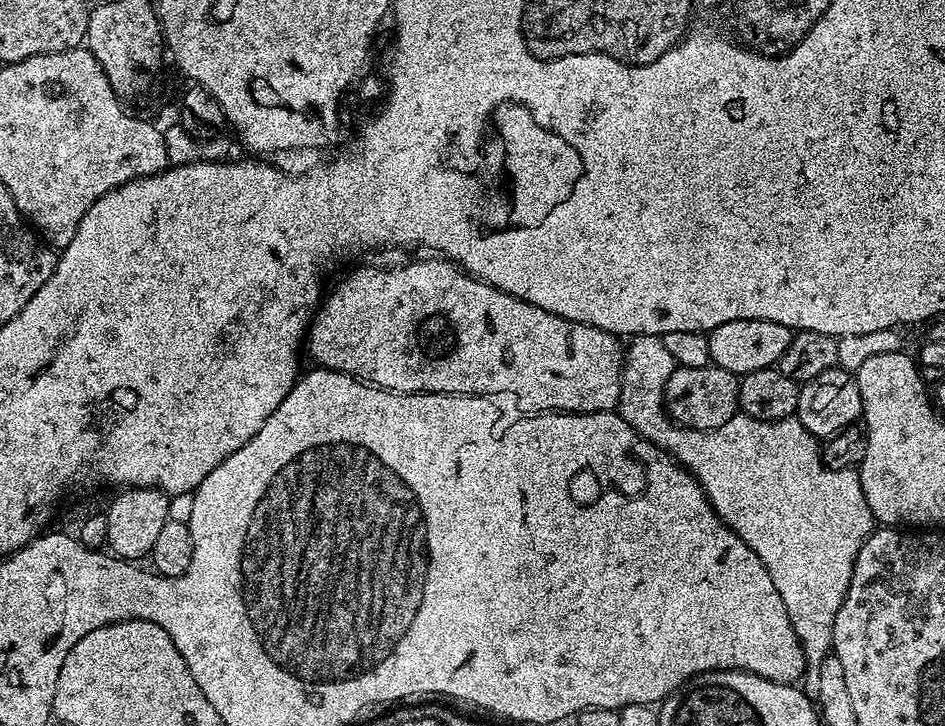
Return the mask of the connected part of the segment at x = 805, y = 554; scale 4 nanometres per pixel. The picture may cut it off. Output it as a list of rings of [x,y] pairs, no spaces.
[[[638,336],[629,344],[632,345],[627,345],[624,354],[624,373],[620,383],[620,402],[618,405],[620,417],[639,436],[646,438],[651,444],[658,446],[663,452],[673,456],[700,483],[706,498],[712,503],[712,509],[718,514],[718,518],[722,518],[722,522],[726,526],[730,526],[730,530],[734,530],[734,534],[738,534],[738,538],[742,538],[742,542],[746,542],[746,546],[750,546],[750,550],[754,550],[754,554],[758,554],[758,558],[762,558],[762,562],[770,574],[770,582],[774,582],[774,590],[778,594],[778,598],[782,598],[782,606],[786,606],[786,614],[790,614],[790,622],[794,626],[794,634],[798,634],[798,642],[804,651],[805,661],[812,666],[820,664],[822,658],[826,658],[832,652],[834,618],[838,618],[838,610],[846,598],[846,590],[850,586],[850,578],[854,570],[854,562],[858,558],[858,550],[863,546],[865,538],[874,530],[872,511],[870,506],[866,506],[866,494],[862,494],[859,471],[856,468],[847,468],[846,470],[835,472],[827,468],[822,459],[822,448],[818,443],[817,437],[811,436],[806,430],[806,426],[802,426],[802,422],[795,418],[755,420],[753,416],[737,414],[730,418],[730,422],[705,432],[697,428],[686,428],[682,424],[677,424],[675,420],[669,418],[664,410],[664,387],[670,378],[670,374],[678,366],[674,362],[674,358],[670,358],[670,353],[666,351],[663,339],[658,336]]]

